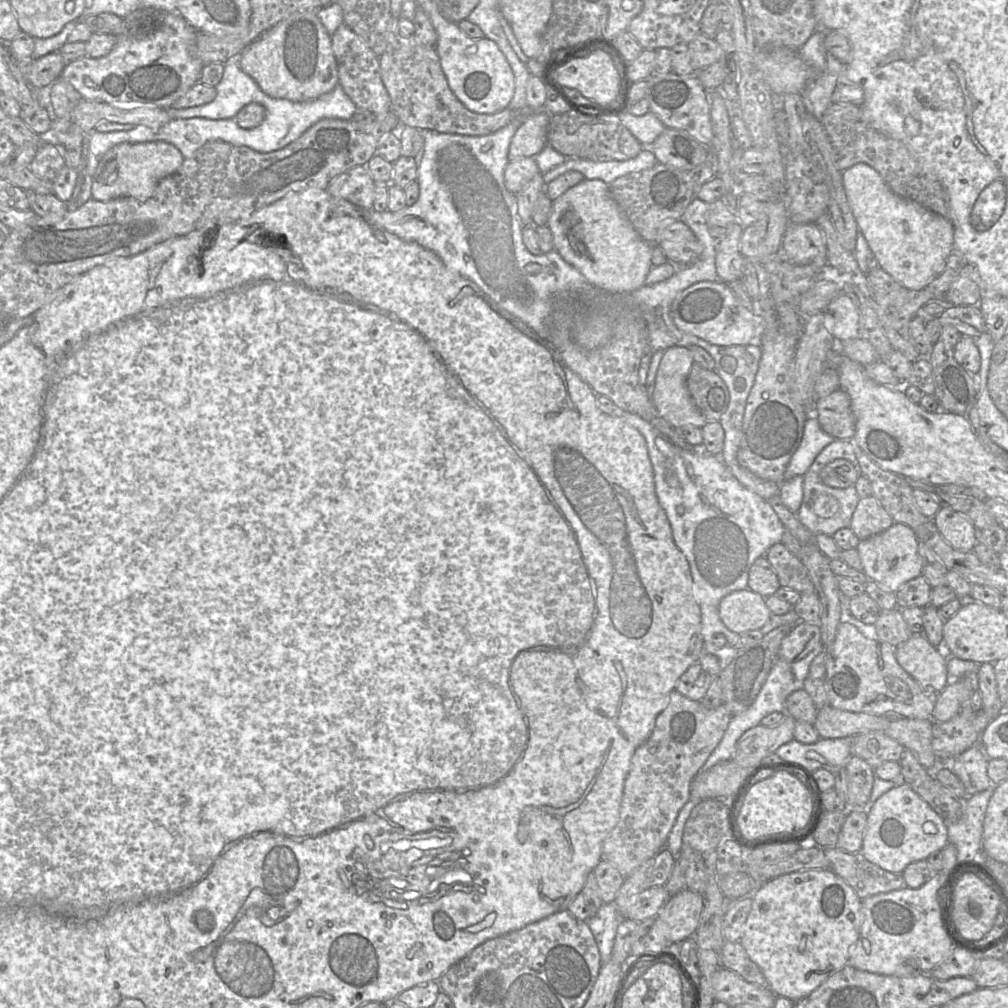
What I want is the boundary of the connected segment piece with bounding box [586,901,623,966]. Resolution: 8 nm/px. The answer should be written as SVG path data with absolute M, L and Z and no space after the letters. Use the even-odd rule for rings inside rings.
M613 901L603 903L595 916L586 921L598 946L602 966L611 960L615 936L622 919Z

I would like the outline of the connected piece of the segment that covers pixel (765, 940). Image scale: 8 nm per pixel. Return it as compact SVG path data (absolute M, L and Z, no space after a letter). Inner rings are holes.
M831 869L800 870L778 876L755 889L740 944L759 967L768 988L793 1002L809 996L849 963L849 952L860 936L862 899Z

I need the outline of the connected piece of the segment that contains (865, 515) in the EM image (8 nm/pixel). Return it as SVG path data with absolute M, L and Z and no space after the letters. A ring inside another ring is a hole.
M871 495L859 499L849 528L861 541L884 532L893 524L891 515Z

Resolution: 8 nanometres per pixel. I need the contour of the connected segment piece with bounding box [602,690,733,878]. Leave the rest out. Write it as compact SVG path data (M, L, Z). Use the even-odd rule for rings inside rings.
M674 690L664 710L657 716L651 734L635 751L623 786L618 822L602 846L602 860L612 863L624 877L630 876L645 861L664 847L679 811L690 799L694 777L722 740L733 715L725 704L708 708Z

